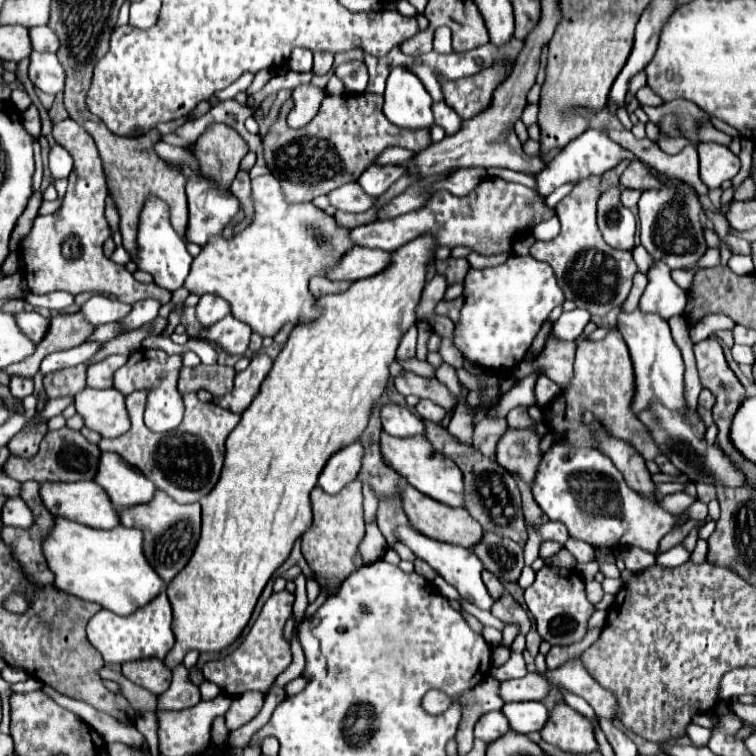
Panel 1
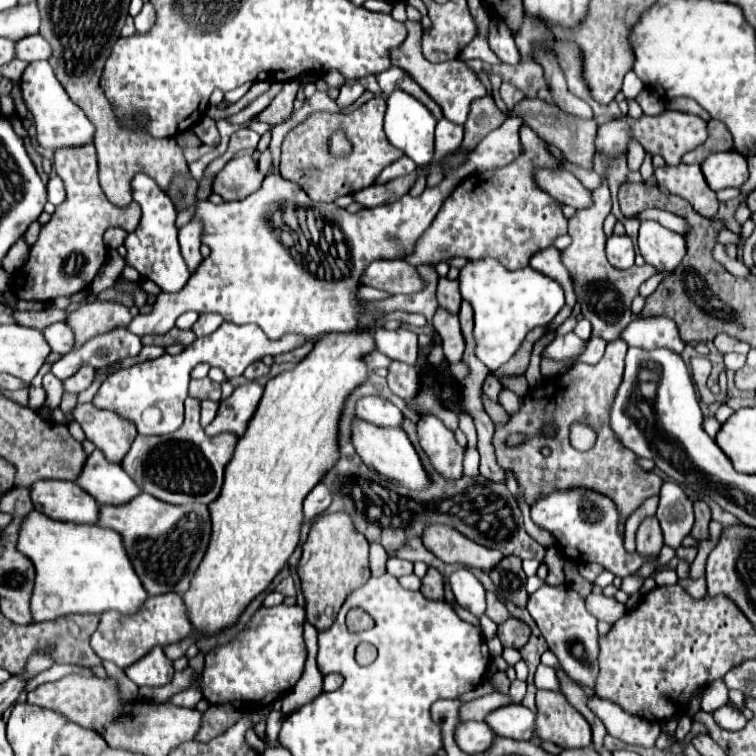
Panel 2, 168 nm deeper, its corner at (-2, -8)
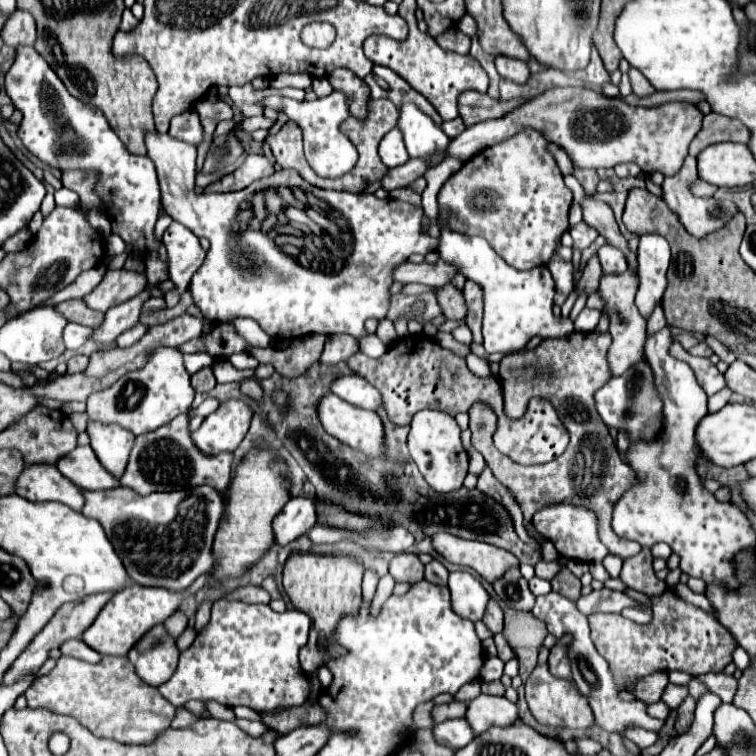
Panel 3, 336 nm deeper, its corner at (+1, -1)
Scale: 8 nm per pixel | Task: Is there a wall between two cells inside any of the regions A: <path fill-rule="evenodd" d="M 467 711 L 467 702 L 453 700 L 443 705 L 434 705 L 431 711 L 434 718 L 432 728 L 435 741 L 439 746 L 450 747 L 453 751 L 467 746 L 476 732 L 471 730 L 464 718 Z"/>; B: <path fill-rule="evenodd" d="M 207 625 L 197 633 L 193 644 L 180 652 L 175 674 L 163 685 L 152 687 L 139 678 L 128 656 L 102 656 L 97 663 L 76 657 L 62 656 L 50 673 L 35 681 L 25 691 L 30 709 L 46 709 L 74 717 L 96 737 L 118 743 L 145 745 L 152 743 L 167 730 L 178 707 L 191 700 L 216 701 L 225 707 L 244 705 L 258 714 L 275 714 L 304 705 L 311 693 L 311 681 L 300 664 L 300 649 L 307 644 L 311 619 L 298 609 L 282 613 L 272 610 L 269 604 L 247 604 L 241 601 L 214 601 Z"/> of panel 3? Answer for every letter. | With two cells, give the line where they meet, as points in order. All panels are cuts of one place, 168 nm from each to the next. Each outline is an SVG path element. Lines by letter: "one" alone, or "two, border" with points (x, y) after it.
A: two, border (463, 718), (451, 718), (434, 724)
B: two, border (156, 687), (158, 692), (176, 708)

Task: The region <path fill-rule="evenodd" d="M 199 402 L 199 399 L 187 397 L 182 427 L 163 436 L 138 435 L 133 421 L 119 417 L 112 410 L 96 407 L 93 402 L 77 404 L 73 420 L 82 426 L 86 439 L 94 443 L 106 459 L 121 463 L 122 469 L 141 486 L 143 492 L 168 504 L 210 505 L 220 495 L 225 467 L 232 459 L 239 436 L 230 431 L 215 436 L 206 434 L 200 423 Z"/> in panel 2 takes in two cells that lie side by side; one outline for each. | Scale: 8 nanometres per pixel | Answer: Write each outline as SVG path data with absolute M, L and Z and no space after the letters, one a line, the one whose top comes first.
M187 397L185 419L182 427L163 436L139 434L122 459L122 469L143 492L168 504L186 505L201 503L210 505L220 495L225 467L232 459L239 436L230 431L211 436L200 423L199 399Z
M93 402L77 404L73 410L73 420L82 426L86 439L94 443L96 449L101 450L106 459L112 462L122 463L122 459L138 435L133 421L119 417L119 414L112 410L96 407Z

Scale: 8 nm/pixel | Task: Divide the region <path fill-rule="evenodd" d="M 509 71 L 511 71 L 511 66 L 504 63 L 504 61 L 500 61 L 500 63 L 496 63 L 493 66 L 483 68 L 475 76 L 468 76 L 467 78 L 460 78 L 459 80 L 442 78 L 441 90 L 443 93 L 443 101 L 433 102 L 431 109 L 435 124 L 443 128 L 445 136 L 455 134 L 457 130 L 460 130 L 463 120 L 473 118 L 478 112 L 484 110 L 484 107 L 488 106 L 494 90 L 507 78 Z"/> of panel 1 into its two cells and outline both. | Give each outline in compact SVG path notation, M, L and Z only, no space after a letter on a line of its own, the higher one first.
M500 61L493 66L483 68L475 76L459 80L442 78L443 102L456 111L462 120L469 120L488 106L494 90L507 78L509 71L511 66Z
M443 101L433 102L431 109L435 124L443 128L445 136L451 136L451 134L455 134L457 130L460 130L463 121L462 118L446 103Z

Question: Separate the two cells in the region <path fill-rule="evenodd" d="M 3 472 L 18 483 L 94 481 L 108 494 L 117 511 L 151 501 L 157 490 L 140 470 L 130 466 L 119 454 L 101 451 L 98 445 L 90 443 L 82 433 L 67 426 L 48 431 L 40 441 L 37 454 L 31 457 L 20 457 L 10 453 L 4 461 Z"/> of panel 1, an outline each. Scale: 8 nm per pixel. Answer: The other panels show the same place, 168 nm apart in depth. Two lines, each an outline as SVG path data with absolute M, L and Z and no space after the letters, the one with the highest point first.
M64 426L59 430L47 432L40 441L37 454L31 457L20 457L10 453L8 459L4 461L3 472L18 483L94 481L100 454L98 445L90 443L79 431Z
M101 451L94 482L108 494L117 511L151 501L157 490L140 470L110 451Z

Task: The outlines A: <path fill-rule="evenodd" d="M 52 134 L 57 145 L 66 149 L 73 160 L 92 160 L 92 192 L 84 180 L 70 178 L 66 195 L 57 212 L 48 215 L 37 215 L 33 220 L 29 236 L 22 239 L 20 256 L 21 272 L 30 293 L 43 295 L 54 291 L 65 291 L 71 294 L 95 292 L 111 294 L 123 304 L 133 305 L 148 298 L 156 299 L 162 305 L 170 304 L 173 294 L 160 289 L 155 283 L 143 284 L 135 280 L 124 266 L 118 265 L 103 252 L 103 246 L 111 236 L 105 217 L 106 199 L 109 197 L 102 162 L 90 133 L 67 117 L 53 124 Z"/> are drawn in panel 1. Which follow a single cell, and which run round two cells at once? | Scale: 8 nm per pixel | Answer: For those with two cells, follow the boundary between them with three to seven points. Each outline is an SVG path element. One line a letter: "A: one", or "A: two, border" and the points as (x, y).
A: one

